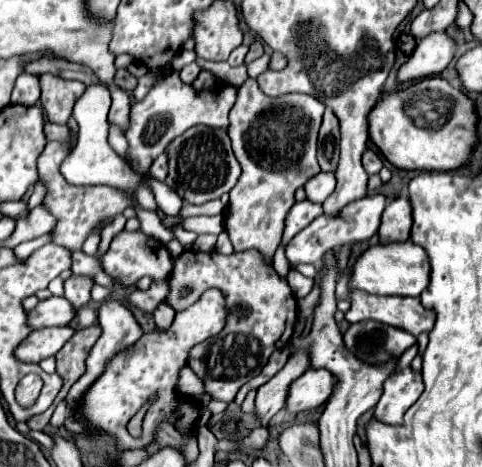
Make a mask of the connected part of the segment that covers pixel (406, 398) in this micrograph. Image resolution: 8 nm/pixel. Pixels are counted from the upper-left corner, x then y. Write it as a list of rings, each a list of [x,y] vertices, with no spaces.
[[[419,346],[407,348],[405,354],[399,358],[401,372],[393,374],[385,382],[385,390],[381,400],[375,406],[375,418],[387,422],[387,424],[401,424],[403,414],[407,408],[414,404],[424,391],[424,383],[421,374],[415,374],[409,364],[419,354]]]

